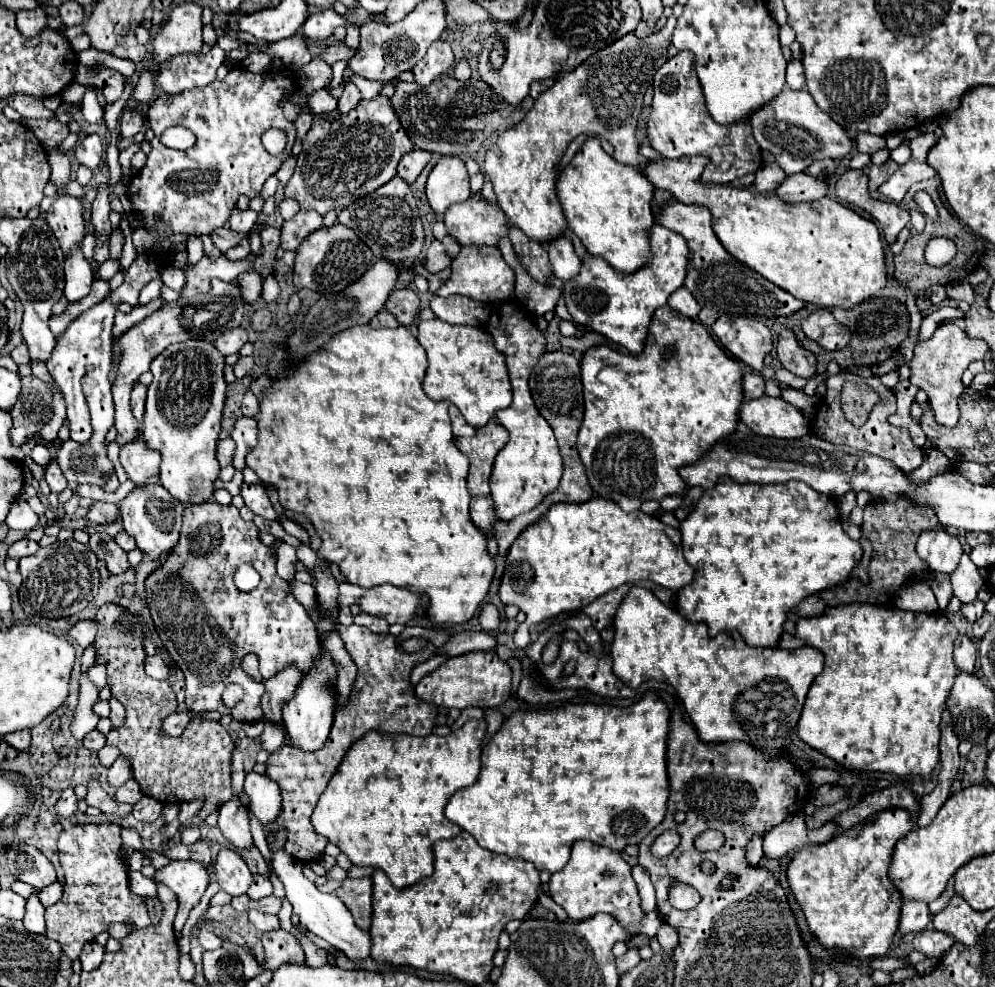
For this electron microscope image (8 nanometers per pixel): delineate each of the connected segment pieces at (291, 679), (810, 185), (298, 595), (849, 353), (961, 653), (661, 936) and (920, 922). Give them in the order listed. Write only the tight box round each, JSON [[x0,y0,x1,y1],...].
[[261,665,303,721],[777,173,829,201],[291,581,315,617],[833,297,909,367],[955,635,977,671],[657,923,677,957],[899,901,931,931]]

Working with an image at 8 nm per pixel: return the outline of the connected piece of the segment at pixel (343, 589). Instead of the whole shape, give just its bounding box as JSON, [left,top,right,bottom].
[339,583,427,625]

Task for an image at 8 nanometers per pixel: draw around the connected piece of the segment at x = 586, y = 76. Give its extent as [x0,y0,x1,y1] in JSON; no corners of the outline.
[485,15,677,245]

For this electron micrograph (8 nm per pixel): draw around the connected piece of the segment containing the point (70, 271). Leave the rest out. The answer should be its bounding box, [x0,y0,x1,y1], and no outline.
[65,247,93,303]

